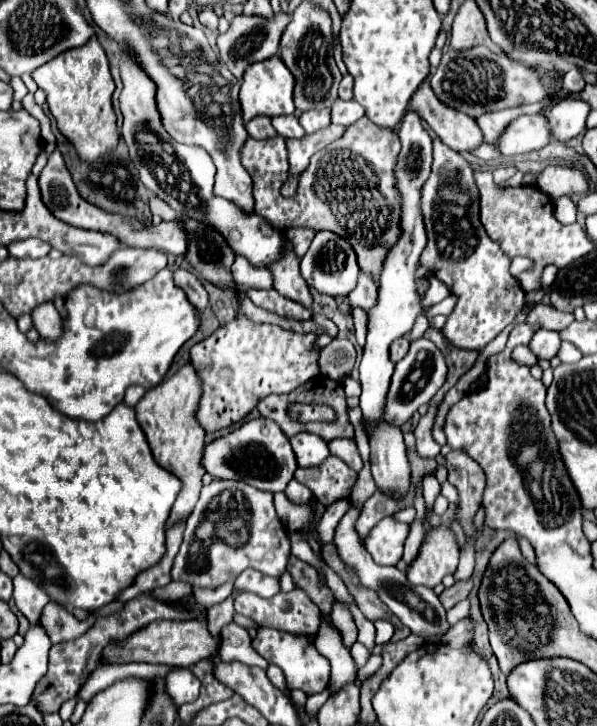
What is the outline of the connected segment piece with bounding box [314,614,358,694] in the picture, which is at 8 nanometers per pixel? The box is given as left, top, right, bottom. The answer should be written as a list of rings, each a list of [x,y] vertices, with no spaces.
[[[324,614],[320,616],[320,630],[314,638],[314,644],[316,644],[316,650],[330,660],[330,666],[332,666],[332,676],[328,682],[330,694],[334,694],[346,682],[356,682],[358,666],[350,656],[350,650],[344,646],[340,632],[328,622]]]

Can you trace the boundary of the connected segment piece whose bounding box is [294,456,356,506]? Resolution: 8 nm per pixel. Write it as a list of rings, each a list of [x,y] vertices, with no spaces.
[[[328,456],[326,462],[316,468],[298,468],[294,478],[306,484],[322,504],[330,506],[334,500],[350,496],[356,482],[356,472],[344,466],[340,458]]]

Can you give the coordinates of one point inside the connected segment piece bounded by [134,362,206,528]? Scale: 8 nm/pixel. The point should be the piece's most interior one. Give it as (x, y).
(167, 414)

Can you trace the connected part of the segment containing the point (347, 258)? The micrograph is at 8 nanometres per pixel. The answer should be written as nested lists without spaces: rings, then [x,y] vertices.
[[[320,230],[316,232],[306,256],[300,262],[300,272],[314,290],[330,294],[330,296],[346,296],[354,290],[360,268],[358,268],[352,246],[344,238],[332,234],[330,230]]]

